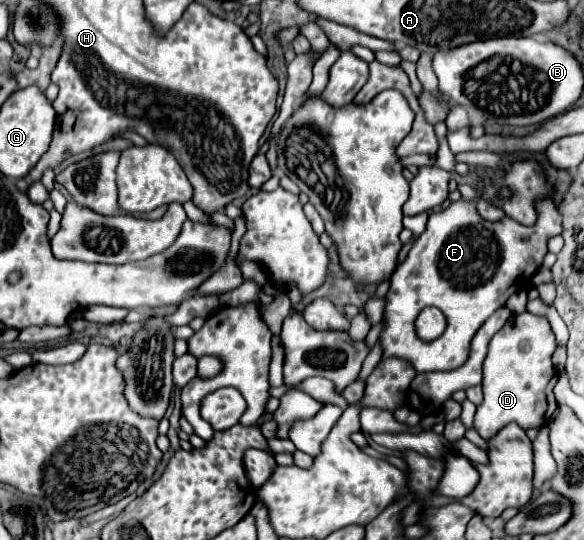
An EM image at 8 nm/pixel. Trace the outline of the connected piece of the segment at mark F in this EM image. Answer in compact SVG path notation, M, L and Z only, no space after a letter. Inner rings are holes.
M482 179L476 187L476 197L472 201L460 199L446 207L440 213L430 213L426 231L414 241L412 249L408 251L408 257L396 267L396 271L390 277L390 289L386 295L386 307L384 307L384 327L380 333L380 347L382 357L398 357L408 361L416 373L428 373L428 371L452 371L458 369L470 353L470 341L476 335L476 331L482 327L482 323L500 307L506 305L508 297L516 293L522 287L522 281L540 269L544 255L546 255L546 241L554 235L562 233L562 217L558 213L558 207L554 199L538 199L536 201L536 223L526 227L512 217L502 217L500 221L486 221L478 215L476 203L482 195L482 189L492 183L490 179ZM424 307L438 307L446 317L446 331L434 339L434 341L422 341L416 335L414 321L420 315Z

